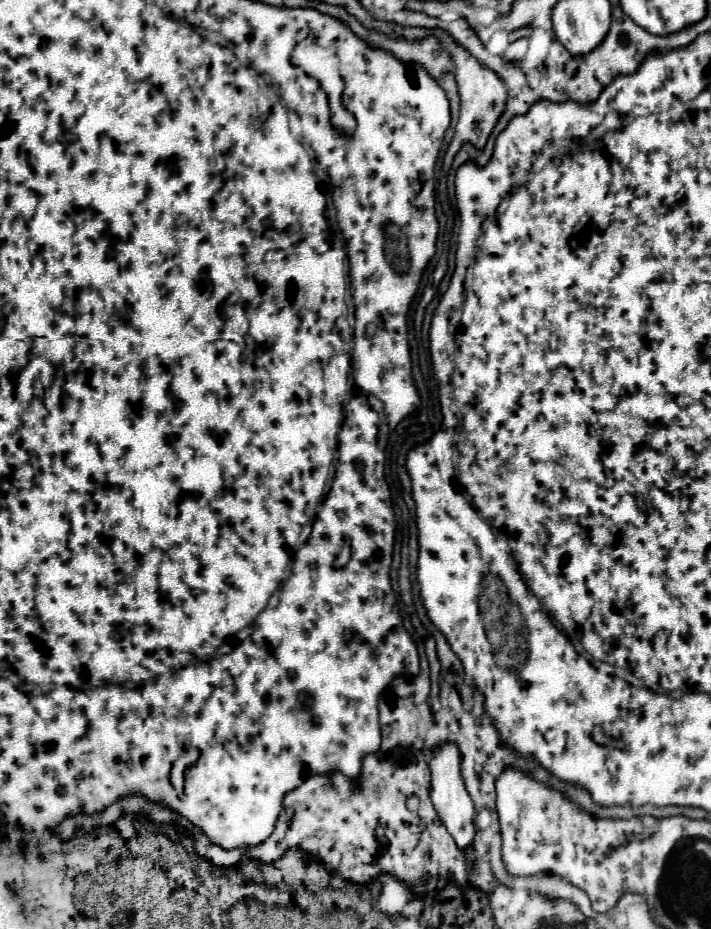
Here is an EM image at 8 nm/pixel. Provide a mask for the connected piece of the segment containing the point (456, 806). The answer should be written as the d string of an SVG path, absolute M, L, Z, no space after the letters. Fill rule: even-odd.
M441 745L441 749L431 751L429 759L431 769L431 801L439 813L441 823L447 827L447 831L453 835L459 849L465 849L473 843L473 801L465 789L463 777L461 777L461 757L457 753L457 745Z

